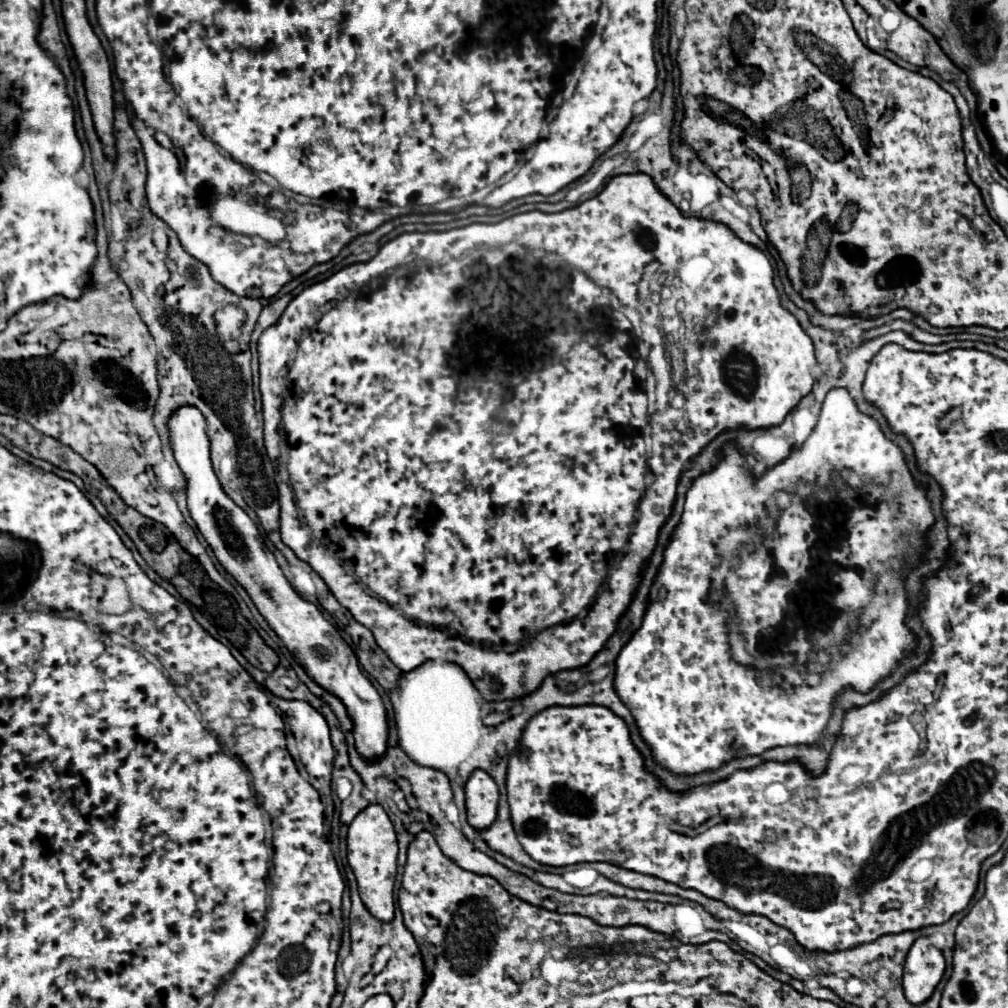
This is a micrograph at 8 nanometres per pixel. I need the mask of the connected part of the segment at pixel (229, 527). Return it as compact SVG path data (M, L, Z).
M184 404L170 414L166 426L170 432L170 446L174 458L186 478L190 516L196 522L200 534L214 550L218 562L250 594L256 608L270 624L270 628L282 638L292 656L298 656L296 662L306 670L306 674L322 688L336 694L346 704L348 714L354 720L354 738L358 752L368 760L382 756L382 752L386 750L388 724L386 724L386 708L382 704L380 694L370 684L370 680L360 672L358 658L340 640L336 628L320 614L320 610L314 604L298 596L296 590L288 584L272 552L264 546L264 540L256 524L250 520L250 516L240 506L236 506L222 490L210 462L210 438L206 432L204 414L196 406Z

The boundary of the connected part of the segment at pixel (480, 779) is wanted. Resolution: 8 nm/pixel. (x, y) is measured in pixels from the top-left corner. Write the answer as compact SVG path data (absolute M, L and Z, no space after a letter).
M474 770L464 786L464 792L466 792L468 822L476 830L488 828L496 820L496 808L498 808L496 782L484 770Z

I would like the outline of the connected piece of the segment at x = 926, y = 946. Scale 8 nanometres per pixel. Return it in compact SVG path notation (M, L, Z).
M918 938L904 964L904 994L914 1006L924 1004L944 974L944 956L928 938Z

